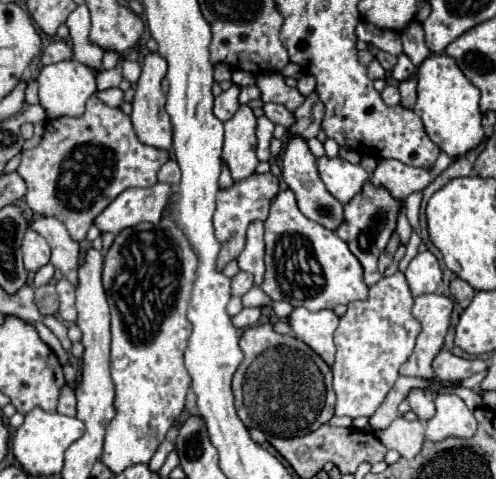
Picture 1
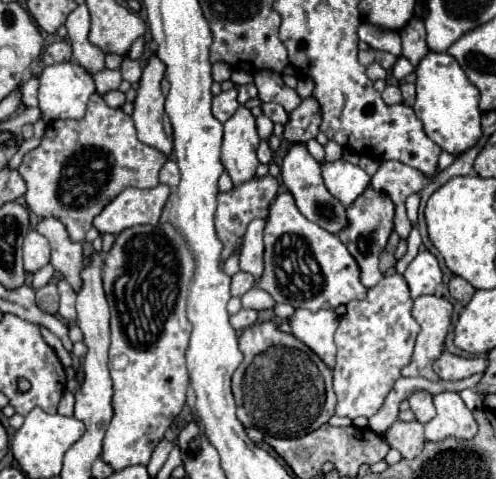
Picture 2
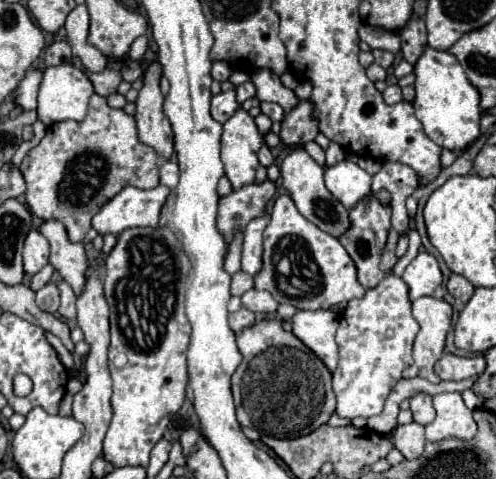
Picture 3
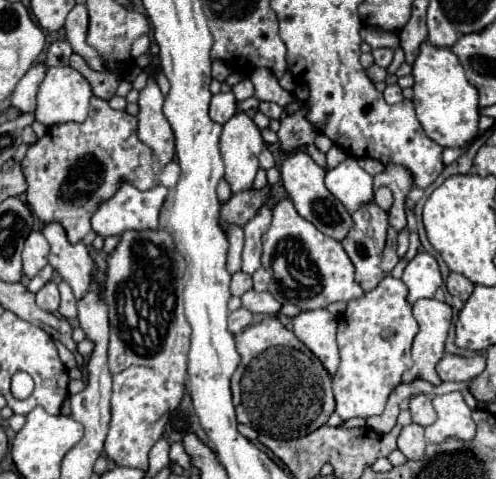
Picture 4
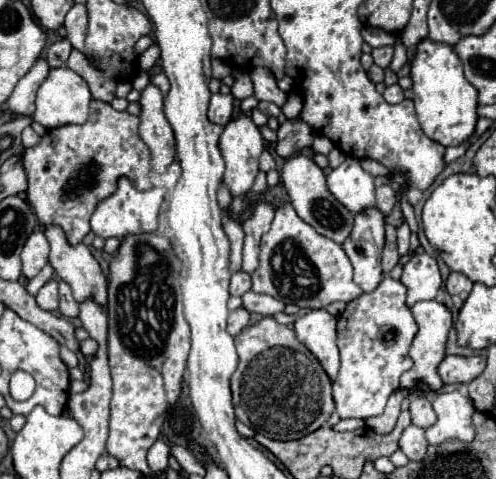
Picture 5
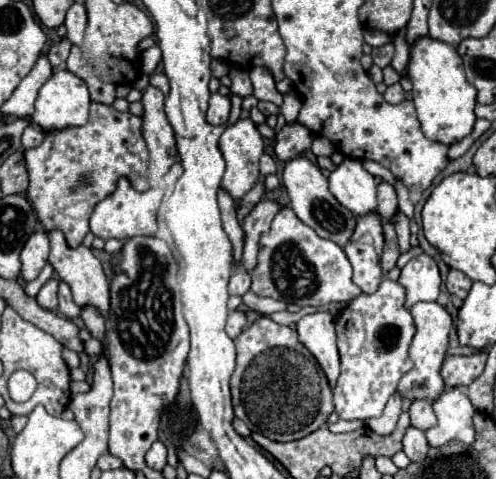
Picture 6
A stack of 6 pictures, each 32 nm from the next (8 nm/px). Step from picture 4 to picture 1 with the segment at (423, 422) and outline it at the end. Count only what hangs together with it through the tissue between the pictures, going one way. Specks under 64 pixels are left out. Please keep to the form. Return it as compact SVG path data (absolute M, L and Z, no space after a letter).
M414 388L408 394L408 402L420 420L430 420L434 416L434 392L428 388Z

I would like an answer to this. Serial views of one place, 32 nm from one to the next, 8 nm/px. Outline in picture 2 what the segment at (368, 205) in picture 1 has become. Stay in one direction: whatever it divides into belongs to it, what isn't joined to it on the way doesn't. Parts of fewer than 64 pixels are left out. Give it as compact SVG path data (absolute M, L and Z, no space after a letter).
M368 186L348 208L346 208L346 218L348 224L338 232L340 240L346 244L348 252L356 258L356 262L360 264L360 272L362 272L362 284L366 288L376 286L384 274L378 270L378 258L388 242L390 232L394 230L394 202L392 198L382 192L382 190L374 190L372 186Z

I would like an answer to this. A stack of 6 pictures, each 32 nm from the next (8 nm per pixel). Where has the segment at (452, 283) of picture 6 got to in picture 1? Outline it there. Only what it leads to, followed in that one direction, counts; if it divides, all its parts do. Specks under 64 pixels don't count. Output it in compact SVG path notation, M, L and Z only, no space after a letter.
M454 278L454 280L450 282L450 292L452 292L452 296L456 298L456 302L458 302L462 308L468 308L468 304L472 302L472 298L476 296L476 290L474 290L468 282L464 282L464 280L460 280L460 278Z

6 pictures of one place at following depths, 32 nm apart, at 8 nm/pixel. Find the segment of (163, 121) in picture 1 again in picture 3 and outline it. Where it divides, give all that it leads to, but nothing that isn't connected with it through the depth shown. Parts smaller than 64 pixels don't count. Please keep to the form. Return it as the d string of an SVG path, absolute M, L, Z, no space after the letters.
M158 60L150 62L144 70L144 86L136 98L136 128L138 138L154 148L162 160L170 160L174 150L172 126L168 116L162 110L164 96L160 92L160 78L162 78L162 64Z

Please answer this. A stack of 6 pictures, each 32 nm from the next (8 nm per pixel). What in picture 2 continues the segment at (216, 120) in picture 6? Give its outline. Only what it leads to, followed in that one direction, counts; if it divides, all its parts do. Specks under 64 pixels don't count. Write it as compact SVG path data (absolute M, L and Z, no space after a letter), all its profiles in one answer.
M230 88L230 90L214 96L212 114L214 114L220 122L226 122L226 120L236 112L236 108L240 106L238 100L236 100L236 96L238 96L238 90L236 90L236 88Z

